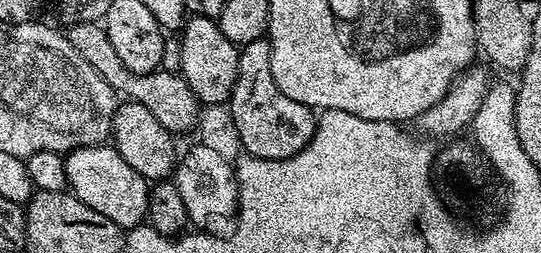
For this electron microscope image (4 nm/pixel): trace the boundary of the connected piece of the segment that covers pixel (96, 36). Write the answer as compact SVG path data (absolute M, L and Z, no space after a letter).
M94 20L78 22L67 29L66 35L74 50L78 50L80 57L85 62L90 62L90 66L94 66L94 70L98 70L102 78L106 78L106 86L114 89L117 97L127 98L131 103L146 106L146 110L150 110L150 114L154 114L154 118L158 118L158 122L162 122L162 126L166 126L166 130L173 134L188 132L191 128L193 131L197 127L202 105L183 76L175 71L172 73L157 70L150 74L134 74L126 70L126 66L122 66L118 59L114 45L110 43L103 23Z

